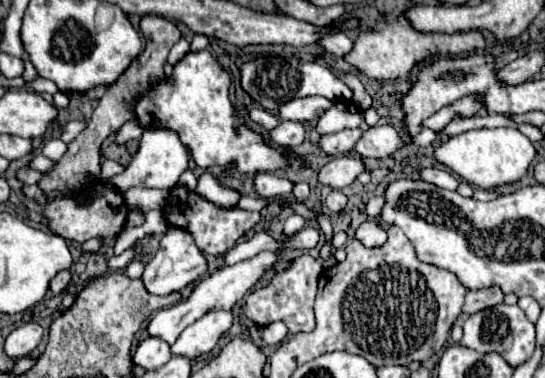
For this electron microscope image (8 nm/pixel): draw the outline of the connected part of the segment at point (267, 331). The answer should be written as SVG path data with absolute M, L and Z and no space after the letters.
M270 323L268 327L264 327L262 337L264 337L264 341L268 345L278 345L278 343L282 343L286 339L286 335L288 335L288 329L286 329L284 323Z

